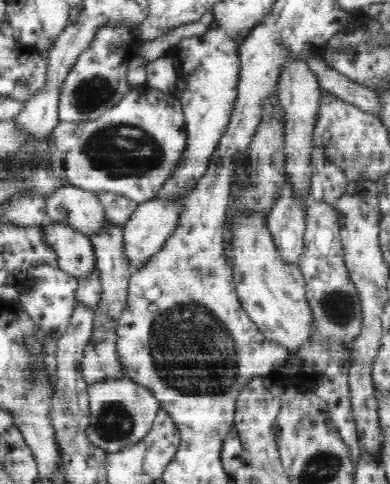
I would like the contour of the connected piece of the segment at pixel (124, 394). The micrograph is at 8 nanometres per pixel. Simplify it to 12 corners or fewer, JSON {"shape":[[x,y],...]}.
{"shape":[[130,379],[90,387],[89,439],[107,454],[142,441],[163,411]]}

